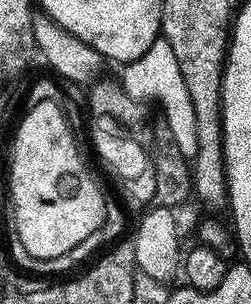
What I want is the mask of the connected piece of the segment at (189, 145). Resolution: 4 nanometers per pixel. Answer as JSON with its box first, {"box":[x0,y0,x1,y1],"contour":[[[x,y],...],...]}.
{"box":[121,36,197,160],"contour":[[[162,36],[145,52],[145,56],[137,56],[137,60],[126,63],[122,67],[123,78],[121,85],[123,91],[133,100],[150,104],[156,102],[163,118],[167,121],[166,133],[177,144],[181,156],[188,160],[197,156],[197,115],[193,113],[193,100],[189,100],[189,88],[185,88],[185,80],[181,77],[181,68],[177,65],[177,56],[173,56],[173,48]]]}

